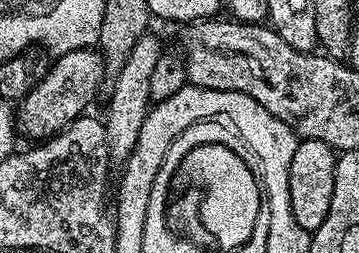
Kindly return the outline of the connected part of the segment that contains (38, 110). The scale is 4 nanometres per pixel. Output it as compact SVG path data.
M98 48L78 49L63 53L50 62L45 79L29 91L17 105L17 129L20 134L31 139L53 137L66 129L71 122L84 116L91 100L99 93L99 87L105 82L103 54Z

